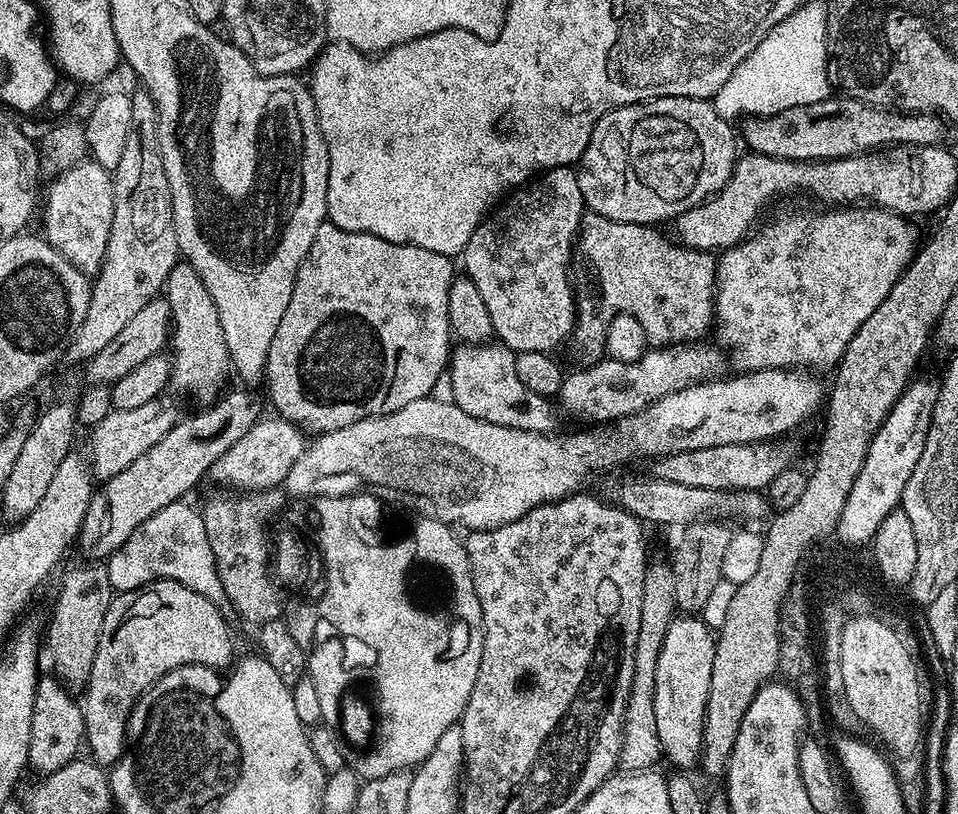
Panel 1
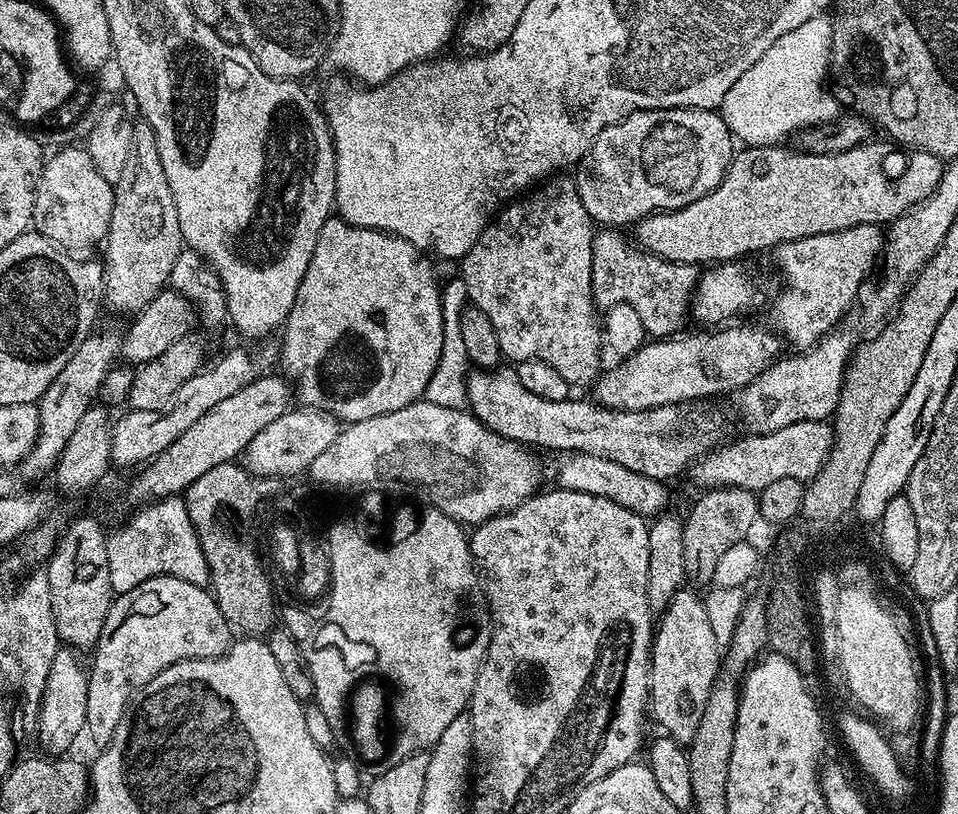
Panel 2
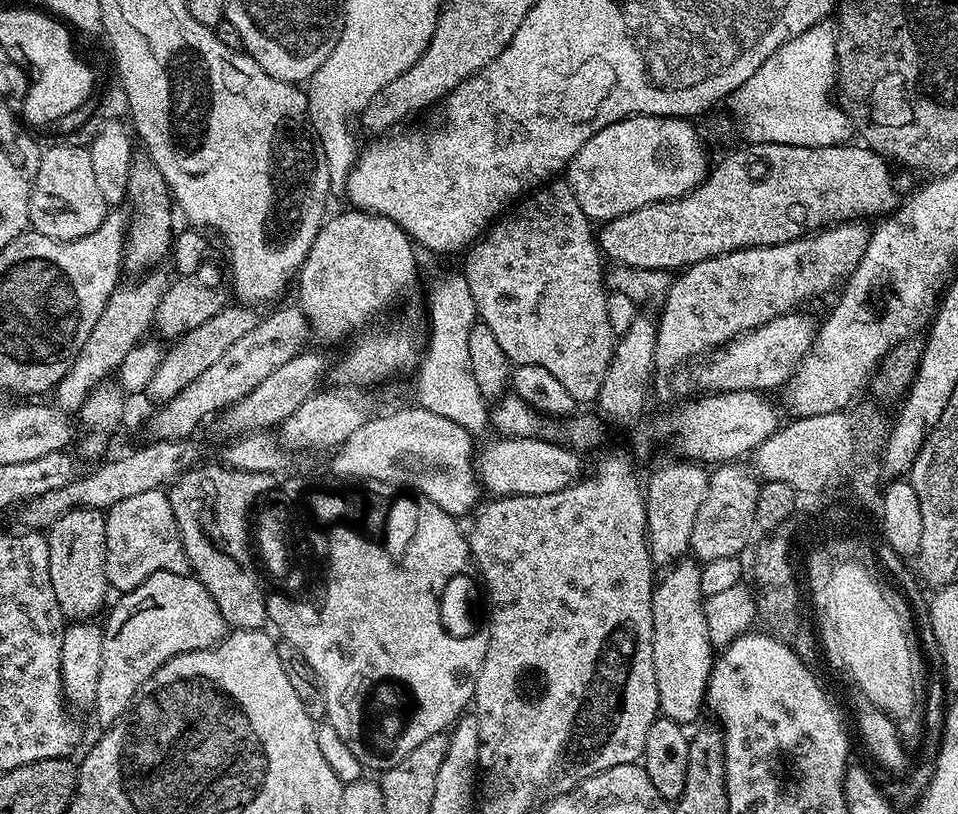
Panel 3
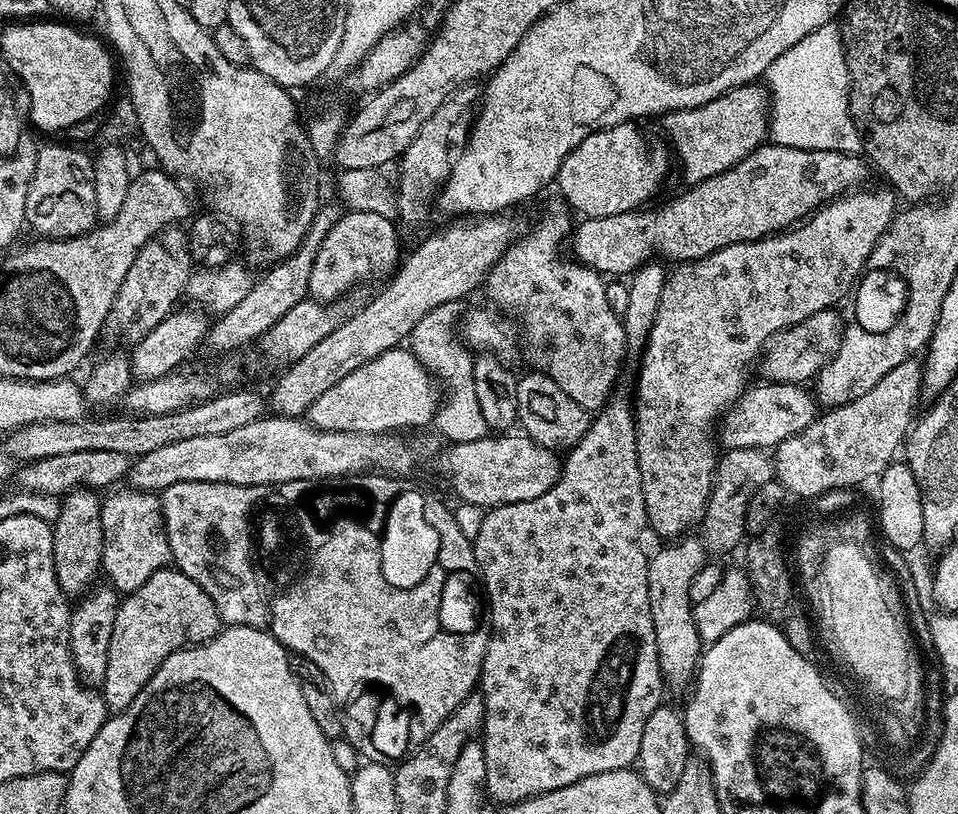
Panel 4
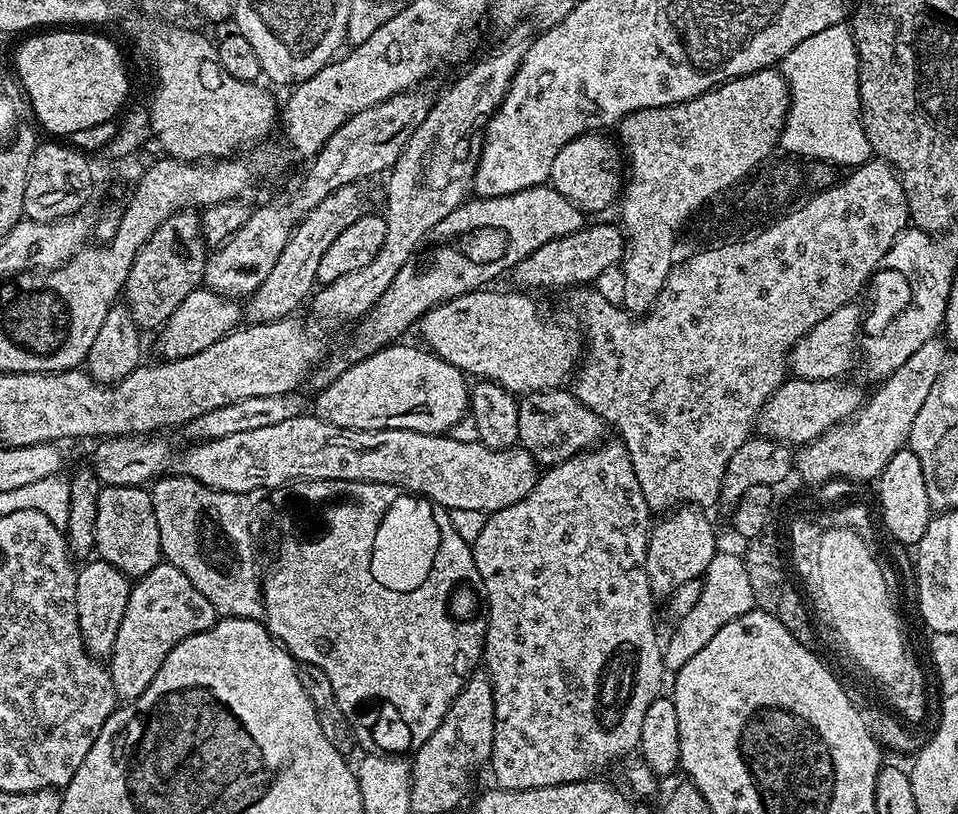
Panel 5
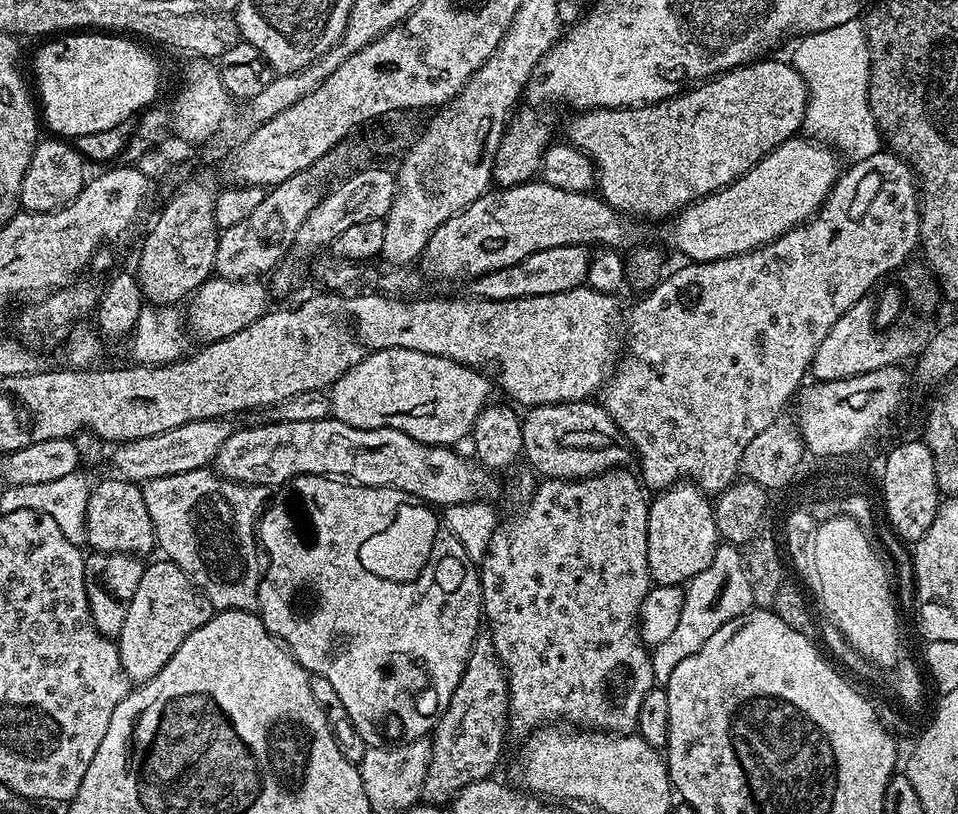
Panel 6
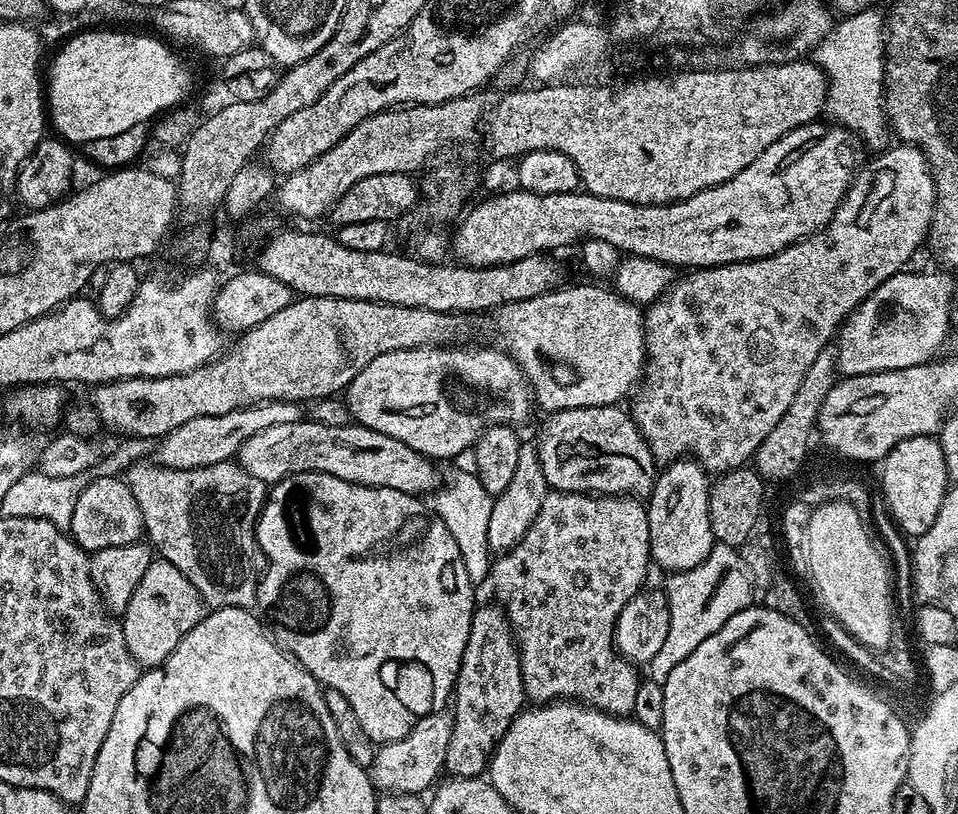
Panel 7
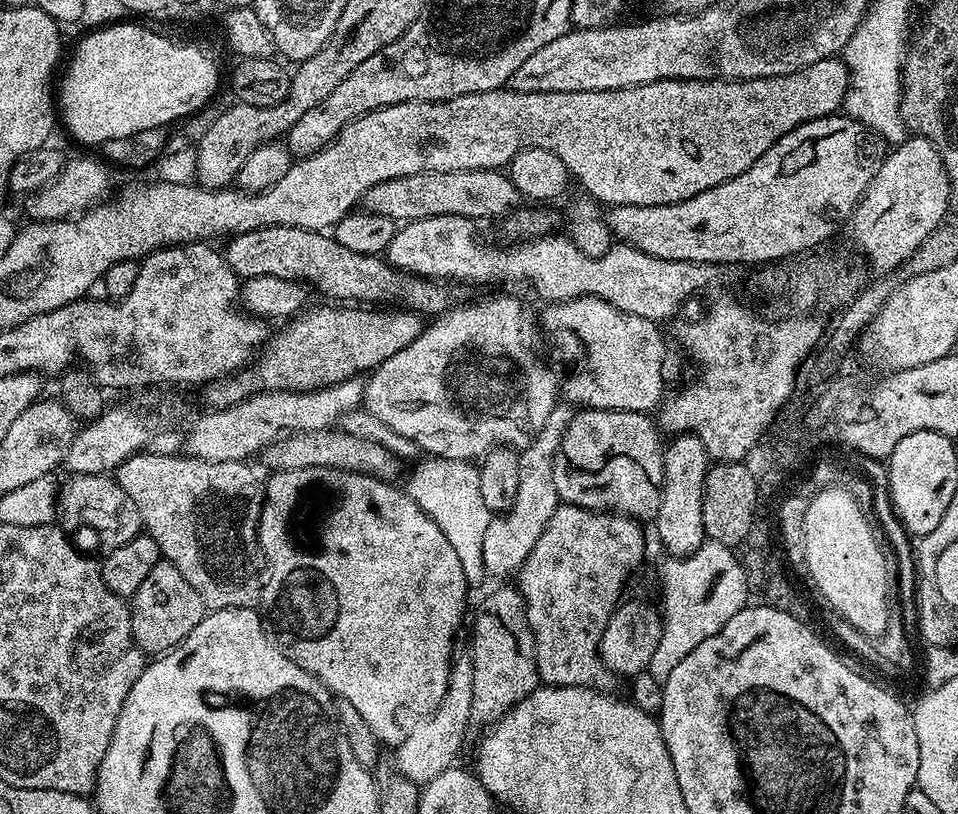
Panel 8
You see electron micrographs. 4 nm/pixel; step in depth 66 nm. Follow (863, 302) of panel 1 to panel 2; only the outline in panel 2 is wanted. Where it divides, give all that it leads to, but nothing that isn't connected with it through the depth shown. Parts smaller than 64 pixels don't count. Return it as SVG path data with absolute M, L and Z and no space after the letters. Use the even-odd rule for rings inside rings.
M862 224L841 232L806 236L776 245L774 255L780 276L784 279L784 289L772 304L771 327L796 347L793 349L814 347L843 321L840 319L851 310L855 300L857 303L865 287L864 279L872 271L877 271L885 243L877 225Z

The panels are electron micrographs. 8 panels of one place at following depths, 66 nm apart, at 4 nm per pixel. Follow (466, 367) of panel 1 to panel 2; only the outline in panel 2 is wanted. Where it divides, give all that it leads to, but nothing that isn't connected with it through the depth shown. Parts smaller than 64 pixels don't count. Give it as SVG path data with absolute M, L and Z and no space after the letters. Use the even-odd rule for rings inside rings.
M500 366L495 370L472 370L465 382L467 407L473 416L492 432L497 432L502 438L513 440L533 449L549 448L552 454L567 454L570 452L585 452L594 454L598 458L606 458L626 466L626 470L634 470L634 474L642 474L646 478L654 478L665 482L672 479L680 471L687 469L692 461L711 452L725 439L724 416L722 413L712 412L711 403L696 402L691 406L682 404L667 404L650 410L637 412L619 412L613 408L603 408L600 404L588 400L551 400L538 398L538 394L530 394L522 382L518 382L515 367Z

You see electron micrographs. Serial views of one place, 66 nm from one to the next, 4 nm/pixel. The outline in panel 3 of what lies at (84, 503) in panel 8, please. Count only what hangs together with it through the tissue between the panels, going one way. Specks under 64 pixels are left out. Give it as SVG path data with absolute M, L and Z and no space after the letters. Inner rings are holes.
M164 488L146 490L146 494L134 494L130 498L122 498L122 502L118 502L113 508L107 509L105 532L105 566L109 589L116 591L117 588L117 593L120 594L132 592L138 586L142 586L142 582L146 578L150 578L150 574L158 574L159 572L189 575L190 569L186 550L182 546L182 538L176 525L174 510L170 506L168 493Z

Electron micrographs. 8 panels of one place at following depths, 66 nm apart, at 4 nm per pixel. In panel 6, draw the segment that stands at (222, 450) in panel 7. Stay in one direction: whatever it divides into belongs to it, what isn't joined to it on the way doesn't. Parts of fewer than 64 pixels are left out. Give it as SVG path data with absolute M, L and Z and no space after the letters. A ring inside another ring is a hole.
M227 419L195 420L186 422L186 426L178 426L174 430L166 430L162 434L154 434L150 438L127 440L125 444L117 444L110 452L110 462L116 467L115 475L121 480L143 482L154 478L166 478L170 474L186 474L190 470L208 468L222 450L226 438L234 430Z

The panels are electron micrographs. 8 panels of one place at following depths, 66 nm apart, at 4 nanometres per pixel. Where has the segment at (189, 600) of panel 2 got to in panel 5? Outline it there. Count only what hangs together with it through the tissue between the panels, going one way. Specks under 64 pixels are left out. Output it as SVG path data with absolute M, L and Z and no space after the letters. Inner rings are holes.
M161 562L153 566L132 585L130 602L126 602L126 614L122 614L122 626L118 626L118 638L114 638L114 650L107 657L106 667L117 697L127 702L136 700L154 682L154 674L166 662L166 654L186 638L205 632L218 619L210 602L173 564Z

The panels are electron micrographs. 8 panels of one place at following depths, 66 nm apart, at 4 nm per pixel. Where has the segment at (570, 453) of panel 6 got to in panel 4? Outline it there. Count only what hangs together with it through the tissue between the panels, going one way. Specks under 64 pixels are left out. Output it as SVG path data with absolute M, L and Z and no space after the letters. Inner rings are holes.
M543 370L528 372L521 375L516 382L516 397L518 398L518 414L516 415L519 427L523 435L530 437L534 442L538 442L543 448L553 450L567 450L573 448L586 434L590 423L590 413L570 394L562 391L562 386L548 377L548 373Z

